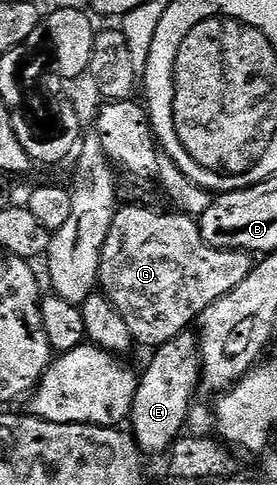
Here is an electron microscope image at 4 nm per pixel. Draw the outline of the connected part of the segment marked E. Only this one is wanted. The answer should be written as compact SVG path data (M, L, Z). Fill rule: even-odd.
M184 332L154 351L151 363L144 368L133 400L129 427L135 433L134 445L144 455L161 456L184 433L191 397L201 386L201 355L194 333ZM183 430L183 431L182 431ZM143 450L144 451L143 451Z

